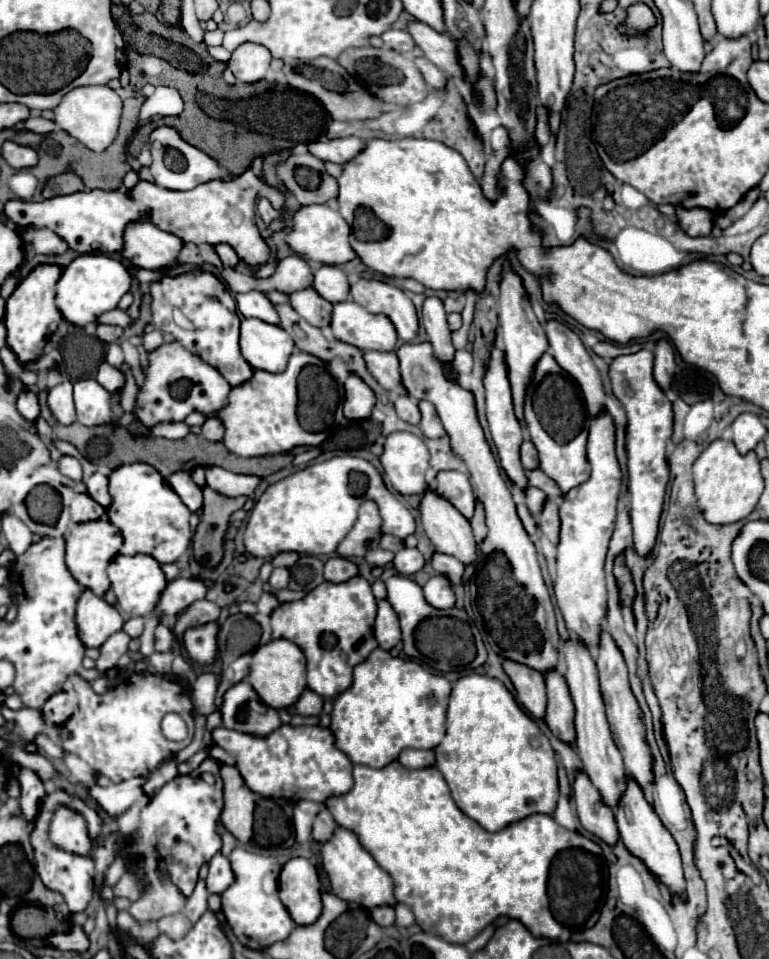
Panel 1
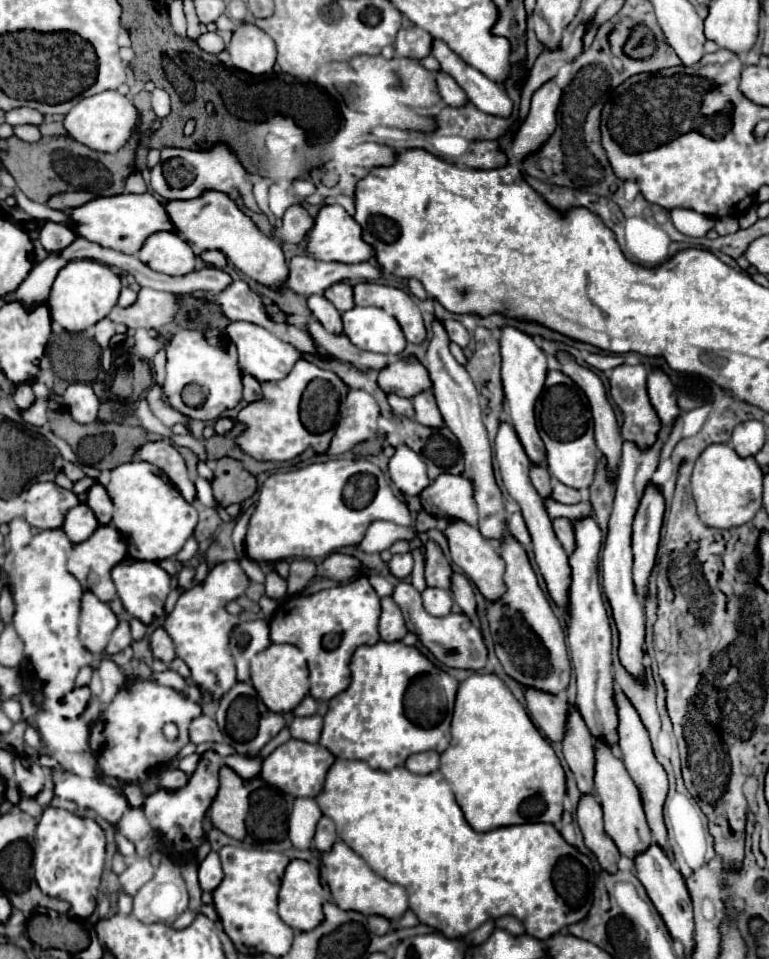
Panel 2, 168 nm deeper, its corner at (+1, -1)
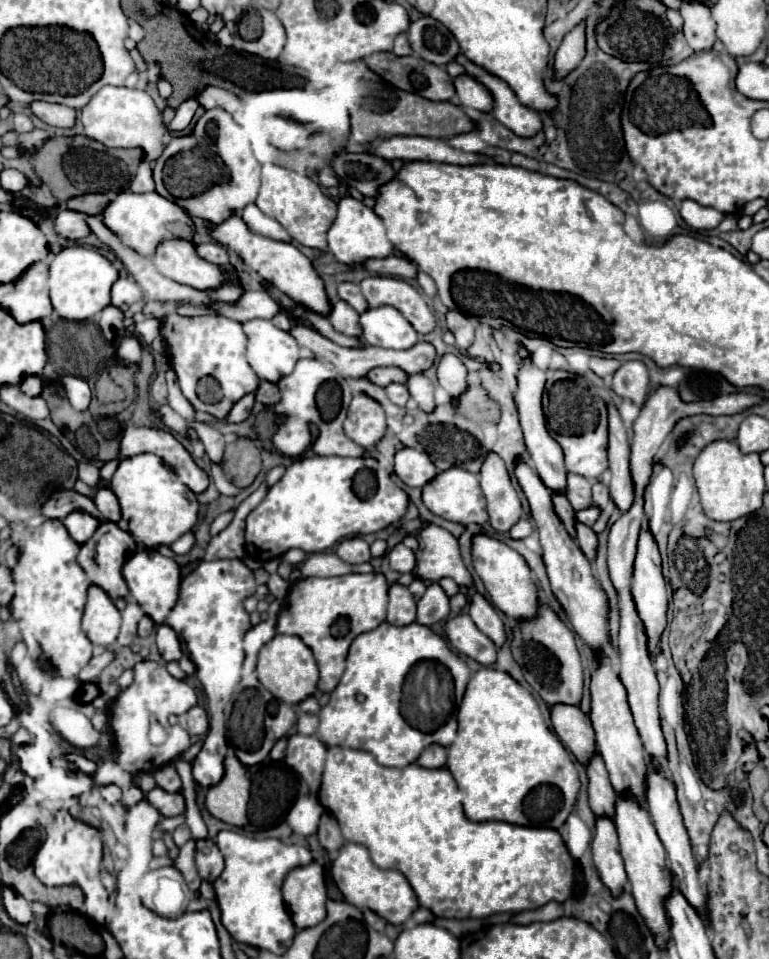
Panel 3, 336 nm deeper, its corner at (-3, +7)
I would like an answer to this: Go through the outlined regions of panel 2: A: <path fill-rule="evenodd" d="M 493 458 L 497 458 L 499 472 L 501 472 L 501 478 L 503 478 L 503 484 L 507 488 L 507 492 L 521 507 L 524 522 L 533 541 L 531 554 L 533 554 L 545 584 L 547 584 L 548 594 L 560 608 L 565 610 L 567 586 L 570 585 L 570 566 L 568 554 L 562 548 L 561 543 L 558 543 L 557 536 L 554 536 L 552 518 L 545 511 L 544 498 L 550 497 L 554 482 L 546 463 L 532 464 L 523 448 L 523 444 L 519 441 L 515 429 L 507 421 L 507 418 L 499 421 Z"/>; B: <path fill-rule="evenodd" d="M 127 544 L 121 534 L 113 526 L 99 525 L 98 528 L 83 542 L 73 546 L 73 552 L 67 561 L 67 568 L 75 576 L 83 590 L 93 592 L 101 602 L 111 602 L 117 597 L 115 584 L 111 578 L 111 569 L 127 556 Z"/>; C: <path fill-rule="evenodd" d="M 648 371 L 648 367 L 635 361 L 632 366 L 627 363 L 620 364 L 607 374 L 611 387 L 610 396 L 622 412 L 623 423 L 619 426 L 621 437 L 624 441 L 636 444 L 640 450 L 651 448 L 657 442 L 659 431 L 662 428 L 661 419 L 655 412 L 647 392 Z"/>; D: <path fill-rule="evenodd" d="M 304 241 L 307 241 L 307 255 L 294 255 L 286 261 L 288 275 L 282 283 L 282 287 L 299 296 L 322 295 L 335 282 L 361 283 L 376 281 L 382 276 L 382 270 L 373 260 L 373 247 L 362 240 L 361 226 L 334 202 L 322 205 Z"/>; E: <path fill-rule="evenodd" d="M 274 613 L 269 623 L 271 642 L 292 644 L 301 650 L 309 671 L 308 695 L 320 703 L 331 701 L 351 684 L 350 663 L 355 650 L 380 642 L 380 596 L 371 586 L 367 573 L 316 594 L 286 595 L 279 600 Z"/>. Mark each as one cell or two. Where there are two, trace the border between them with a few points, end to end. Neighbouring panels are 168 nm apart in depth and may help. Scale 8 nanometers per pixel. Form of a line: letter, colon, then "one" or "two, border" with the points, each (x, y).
A: two, border (532, 464), (528, 471), (530, 482), (543, 499)
B: one
C: one
D: two, border (307, 255), (324, 260), (343, 261), (345, 263), (372, 260)
E: one

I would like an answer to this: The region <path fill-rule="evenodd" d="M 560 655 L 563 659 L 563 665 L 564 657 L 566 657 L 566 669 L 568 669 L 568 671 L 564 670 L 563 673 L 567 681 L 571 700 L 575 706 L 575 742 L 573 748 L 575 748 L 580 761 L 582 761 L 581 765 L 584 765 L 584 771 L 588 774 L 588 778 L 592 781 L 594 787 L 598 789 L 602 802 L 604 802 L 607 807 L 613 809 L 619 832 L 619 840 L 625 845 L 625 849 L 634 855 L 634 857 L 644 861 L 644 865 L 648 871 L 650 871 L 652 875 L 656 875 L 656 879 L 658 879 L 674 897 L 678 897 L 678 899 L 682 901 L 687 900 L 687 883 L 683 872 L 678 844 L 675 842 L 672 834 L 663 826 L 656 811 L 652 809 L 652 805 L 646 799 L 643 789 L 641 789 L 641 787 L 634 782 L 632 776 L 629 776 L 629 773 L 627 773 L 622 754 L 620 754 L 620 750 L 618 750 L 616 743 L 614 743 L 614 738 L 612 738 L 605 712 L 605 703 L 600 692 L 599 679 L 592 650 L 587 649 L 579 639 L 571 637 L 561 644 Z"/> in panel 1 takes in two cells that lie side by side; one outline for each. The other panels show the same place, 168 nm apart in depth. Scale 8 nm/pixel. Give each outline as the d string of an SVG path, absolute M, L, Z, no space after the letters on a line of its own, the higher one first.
M571 637L561 644L560 655L563 659L563 665L564 657L566 657L566 669L568 669L568 671L564 670L563 673L567 681L571 700L575 706L575 742L573 748L575 748L580 761L582 761L581 765L584 765L584 771L588 774L588 778L592 781L594 787L598 789L602 802L604 802L607 807L615 809L615 807L619 805L620 800L622 800L622 795L626 792L627 776L629 776L629 773L627 773L625 769L622 754L620 754L620 750L618 750L616 743L614 743L614 738L612 738L605 712L605 703L600 692L599 679L592 650L587 649L579 639Z
M627 776L626 792L622 795L622 800L613 809L613 812L618 827L619 840L625 845L625 849L634 855L634 857L642 859L648 871L652 875L656 875L656 879L674 897L678 897L682 901L687 900L687 883L678 844L675 842L672 834L663 826L662 821L658 818L658 814L656 814L656 811L652 809L652 805L646 799L643 789L634 782L632 776Z

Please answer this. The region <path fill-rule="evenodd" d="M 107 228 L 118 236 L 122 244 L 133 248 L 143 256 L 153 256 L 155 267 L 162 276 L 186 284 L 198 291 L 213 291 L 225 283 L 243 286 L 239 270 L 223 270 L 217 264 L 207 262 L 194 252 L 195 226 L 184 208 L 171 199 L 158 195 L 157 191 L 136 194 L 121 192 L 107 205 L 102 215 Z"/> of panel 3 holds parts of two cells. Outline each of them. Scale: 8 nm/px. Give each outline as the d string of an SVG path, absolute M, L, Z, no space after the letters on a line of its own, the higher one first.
M157 191L136 194L121 192L116 200L107 205L102 215L107 228L118 236L122 244L133 248L143 256L153 256L157 246L165 240L183 239L193 241L195 226L184 208L171 199L158 195Z
M165 240L157 246L153 261L162 276L186 284L198 291L213 291L225 283L243 286L239 270L223 270L217 264L207 262L194 252L192 241Z

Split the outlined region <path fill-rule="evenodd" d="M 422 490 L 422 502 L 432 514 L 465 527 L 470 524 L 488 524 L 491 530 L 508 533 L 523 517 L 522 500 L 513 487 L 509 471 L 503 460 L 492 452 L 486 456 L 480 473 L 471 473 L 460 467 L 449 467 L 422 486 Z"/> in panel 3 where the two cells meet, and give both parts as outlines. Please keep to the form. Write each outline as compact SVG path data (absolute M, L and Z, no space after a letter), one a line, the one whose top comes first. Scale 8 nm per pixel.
M490 452L478 475L486 498L489 528L508 533L523 517L522 500L513 487L509 471L503 460Z
M449 467L448 470L434 476L422 486L422 502L432 514L441 519L467 525L487 526L489 516L486 498L481 489L479 475L468 472L464 468Z

